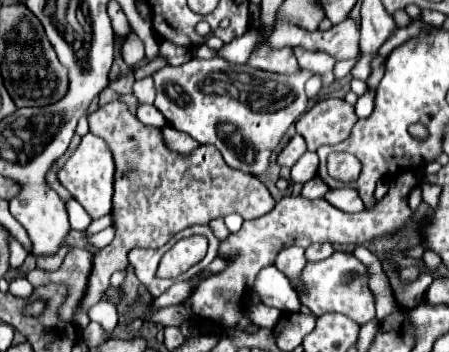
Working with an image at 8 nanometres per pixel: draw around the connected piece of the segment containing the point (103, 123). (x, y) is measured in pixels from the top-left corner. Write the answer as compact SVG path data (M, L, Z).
M113 100L101 108L97 108L93 114L89 114L89 130L101 138L107 138L107 144L113 150L113 158L115 158L115 166L117 166L115 168L115 194L113 194L113 224L117 228L117 234L115 234L113 242L109 246L105 246L103 250L99 250L93 258L93 272L89 278L87 294L83 298L83 306L79 308L79 312L73 318L73 322L77 324L79 330L83 330L89 324L87 308L91 308L93 304L97 304L103 298L103 292L109 288L111 274L117 270L123 270L127 266L127 252L131 248L135 248L135 246L161 248L177 232L181 232L187 226L207 224L209 220L227 216L231 212L241 214L245 220L255 220L255 218L261 218L267 212L271 212L275 206L275 200L269 194L269 190L265 188L265 184L257 176L229 168L223 162L223 156L219 154L219 150L215 150L215 146L211 146L211 144L199 146L197 150L193 150L193 154L189 158L173 154L163 144L161 130L139 122L139 118L135 114L131 114L127 104L121 100Z

